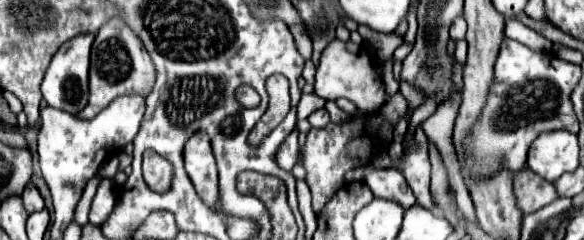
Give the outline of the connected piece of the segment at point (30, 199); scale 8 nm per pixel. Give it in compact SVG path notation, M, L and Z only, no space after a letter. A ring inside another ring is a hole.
M30 182L28 186L25 186L22 199L25 209L28 210L28 214L38 212L38 210L42 210L45 207L43 197L40 195L38 188L36 188L32 182Z

